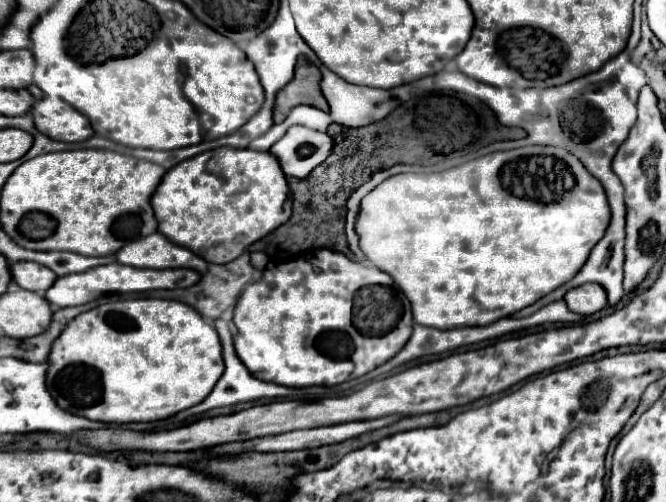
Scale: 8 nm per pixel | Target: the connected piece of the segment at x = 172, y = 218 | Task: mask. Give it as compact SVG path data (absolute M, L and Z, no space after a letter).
M216 148L188 158L168 170L154 192L152 206L158 218L158 232L162 232L174 244L192 250L208 264L228 264L236 260L250 244L264 238L290 218L290 210L286 210L288 198L290 188L286 176L270 152L256 152L250 148Z

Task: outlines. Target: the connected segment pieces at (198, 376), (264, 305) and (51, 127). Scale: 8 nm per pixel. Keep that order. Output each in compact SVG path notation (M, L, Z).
M138 298L96 306L78 314L54 340L46 388L62 410L106 424L154 422L196 406L222 376L222 348L216 330L190 306L176 300Z
M324 248L304 252L302 256L282 264L270 262L264 268L262 278L248 284L242 292L234 308L234 324L238 330L234 348L250 374L262 378L264 382L290 388L336 386L364 376L400 352L412 334L410 302L386 272L374 266L362 266L360 262L348 260L340 252Z
M40 98L30 110L42 134L60 142L82 142L94 134L90 120L60 98Z

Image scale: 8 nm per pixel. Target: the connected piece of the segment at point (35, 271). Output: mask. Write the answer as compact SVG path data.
M26 260L10 264L10 276L18 288L34 290L38 294L46 292L56 280L56 274L50 268L38 262L26 262Z

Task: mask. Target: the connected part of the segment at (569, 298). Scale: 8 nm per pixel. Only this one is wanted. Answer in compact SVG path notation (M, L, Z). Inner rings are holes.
M588 282L578 288L568 290L564 296L564 302L568 304L568 308L572 312L582 314L582 316L590 316L606 306L606 292L602 290L602 286Z

